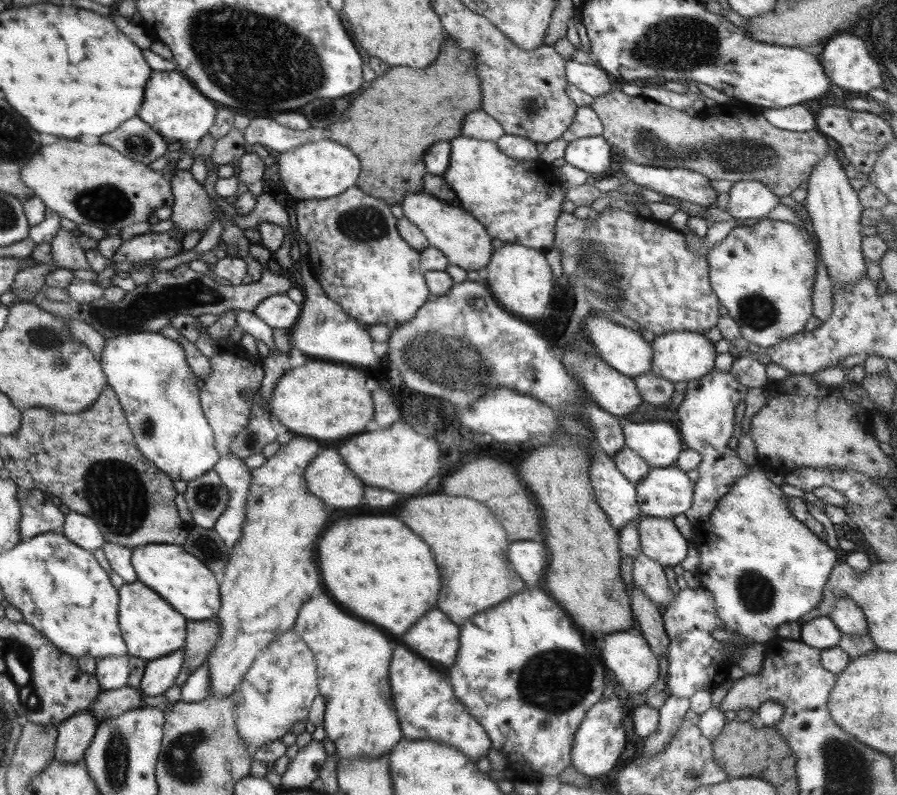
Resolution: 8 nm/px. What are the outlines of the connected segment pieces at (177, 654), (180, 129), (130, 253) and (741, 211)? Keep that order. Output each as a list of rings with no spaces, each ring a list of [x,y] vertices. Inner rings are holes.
[[[183,648],[170,652],[167,656],[160,656],[156,660],[149,660],[145,664],[144,674],[138,686],[141,694],[159,696],[171,686],[177,678],[183,664]]]
[[[177,71],[151,72],[151,78],[145,86],[145,96],[137,116],[149,124],[149,128],[166,143],[180,142],[195,145],[204,134],[208,134],[213,126],[217,105],[197,90]]]
[[[172,229],[161,233],[152,233],[148,230],[123,241],[108,262],[115,264],[128,260],[137,264],[137,262],[147,262],[148,260],[153,262],[175,256],[180,252],[181,240],[185,239],[184,236],[185,233]]]
[[[741,180],[733,182],[727,196],[727,213],[733,218],[765,219],[767,214],[779,204],[779,197],[775,197],[769,190],[755,180]]]

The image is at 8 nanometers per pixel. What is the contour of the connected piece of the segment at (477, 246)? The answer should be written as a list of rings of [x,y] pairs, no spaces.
[[[422,190],[415,194],[407,192],[401,199],[400,207],[402,216],[421,231],[429,245],[445,255],[449,264],[454,264],[465,272],[476,272],[489,262],[489,257],[494,250],[491,238],[465,209],[445,204]]]

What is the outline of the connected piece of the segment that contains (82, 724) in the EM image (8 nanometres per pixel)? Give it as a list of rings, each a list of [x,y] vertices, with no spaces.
[[[87,710],[62,720],[56,727],[54,759],[68,763],[81,761],[84,750],[90,746],[97,725],[95,717]]]

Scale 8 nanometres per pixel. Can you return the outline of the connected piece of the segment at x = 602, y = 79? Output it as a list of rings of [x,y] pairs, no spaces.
[[[570,59],[564,72],[568,84],[593,98],[611,91],[611,78],[596,64],[579,64]]]

